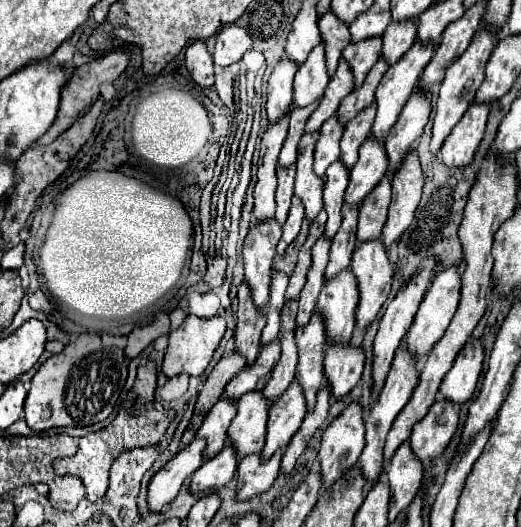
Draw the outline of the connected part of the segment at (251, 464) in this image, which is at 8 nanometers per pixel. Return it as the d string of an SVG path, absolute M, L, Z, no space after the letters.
M277 449L273 457L265 463L257 453L245 455L245 459L241 459L237 467L237 499L247 501L257 493L267 491L279 475L281 457L283 457L281 449Z

